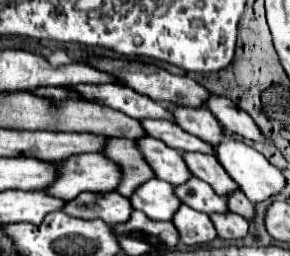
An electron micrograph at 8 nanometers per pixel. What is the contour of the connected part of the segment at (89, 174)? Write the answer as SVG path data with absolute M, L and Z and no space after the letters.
M86 154L86 156L72 156L66 160L66 176L54 184L54 188L46 188L52 196L62 196L64 200L74 200L82 192L114 192L122 180L122 168L112 158L104 154Z

